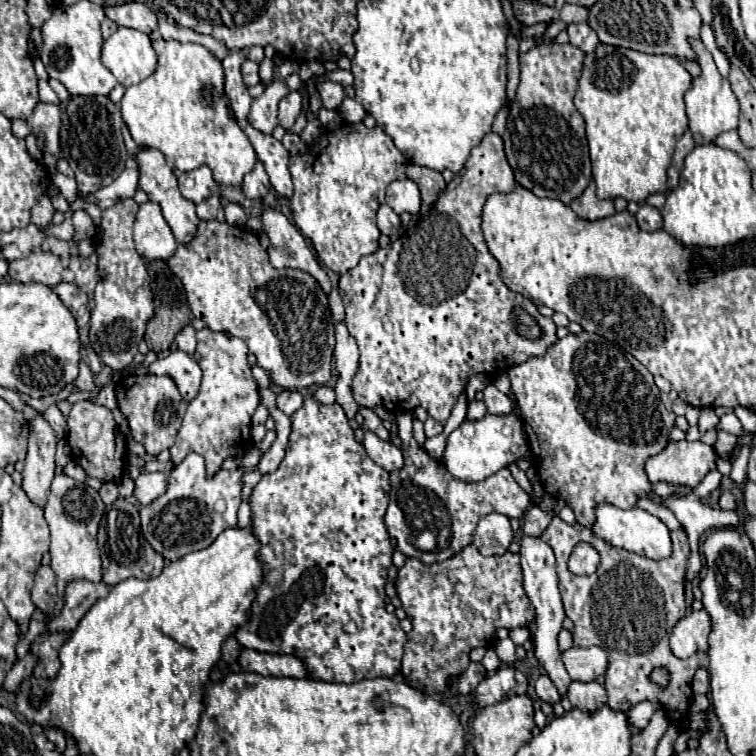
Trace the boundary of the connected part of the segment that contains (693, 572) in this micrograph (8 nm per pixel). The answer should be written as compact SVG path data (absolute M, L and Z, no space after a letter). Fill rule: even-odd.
M714 469L693 489L691 495L687 495L687 497L667 497L667 499L665 499L665 507L675 513L675 517L681 521L681 525L685 527L685 531L687 531L687 535L689 535L689 543L691 543L691 557L689 557L689 567L687 567L687 579L689 579L689 581L693 581L693 579L699 575L699 571L703 569L703 561L701 561L701 555L699 555L699 537L701 537L707 529L711 529L711 527L739 527L739 525L741 525L741 519L739 519L737 511L721 511L721 509L717 511L717 509L701 503L702 494L710 492L707 484L713 484L713 490L715 490L720 487L722 477L723 475L717 469Z

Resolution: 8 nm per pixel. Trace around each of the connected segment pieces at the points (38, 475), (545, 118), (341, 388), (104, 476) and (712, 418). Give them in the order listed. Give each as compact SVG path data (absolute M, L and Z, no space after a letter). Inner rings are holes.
M39 415L29 423L29 451L23 467L23 491L27 497L39 505L45 507L49 485L55 475L55 445L57 437L49 423Z
M569 43L535 45L527 53L519 53L519 87L503 133L505 153L515 171L515 181L537 197L559 199L565 205L577 199L593 179L585 121L573 105L583 59L585 53ZM547 109L553 109L553 117L547 115Z
M339 323L335 327L335 337L337 337L337 345L335 345L335 351L333 351L335 371L337 371L335 395L337 395L337 403L345 409L345 415L349 419L353 419L359 405L353 399L351 381L353 381L357 369L359 369L359 349L357 349L355 339L349 335L345 323Z
M79 401L71 407L69 413L69 433L67 433L67 443L71 447L71 457L75 463L79 463L87 477L95 477L101 483L109 481L119 481L121 469L117 467L117 441L119 441L119 431L117 423L113 419L113 413L107 407L99 407L89 401Z
M707 407L705 408L705 420L702 420L702 423L698 423L699 431L703 434L709 429L716 428L718 422L719 417L715 414L714 408Z

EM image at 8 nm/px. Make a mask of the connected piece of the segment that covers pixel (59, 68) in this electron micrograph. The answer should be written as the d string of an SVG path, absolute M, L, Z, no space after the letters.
M79 1L75 5L59 5L53 15L41 27L43 33L43 51L41 61L49 73L49 77L59 79L71 95L109 95L117 85L113 73L101 63L101 21L105 19L105 11L101 5L93 5L91 1Z

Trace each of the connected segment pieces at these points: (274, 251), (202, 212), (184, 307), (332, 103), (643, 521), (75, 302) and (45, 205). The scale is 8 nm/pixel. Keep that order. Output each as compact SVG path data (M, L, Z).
M265 209L261 215L263 231L269 235L269 257L271 265L275 269L301 269L315 277L315 281L321 285L323 293L331 293L331 281L327 273L321 269L317 257L313 255L311 247L307 245L307 239L301 235L301 231L279 211L279 209Z
M211 195L205 201L201 201L201 205L197 205L197 217L199 219L215 219L217 211L219 211L221 203L219 203L219 195Z
M151 261L151 263L147 263L147 271L149 271L149 277L151 277L151 289L153 289L153 295L155 295L155 317L147 323L145 341L151 347L151 351L163 353L163 351L171 349L175 335L185 325L191 323L193 313L191 313L191 309L189 309L189 305L185 301L185 293L181 293L183 291L181 281L169 271L165 261Z
M323 81L317 85L317 91L321 93L323 97L323 107L325 109L337 109L345 97L345 91L339 83L333 83L333 81Z
M599 505L595 509L595 513L597 513L597 521L593 525L593 533L597 537L609 541L611 545L623 547L623 549L633 551L637 555L645 555L649 559L665 559L665 557L669 557L669 553L673 553L671 531L667 529L667 525L659 517L647 513L639 507L617 509L613 505Z
M59 283L53 287L53 291L65 303L65 307L71 309L71 313L79 321L79 327L85 329L87 327L87 295L73 283Z
M41 197L41 201L37 201L37 205L33 207L31 223L39 225L39 227L49 227L51 219L53 219L53 213L55 213L55 209L53 209L49 197Z

